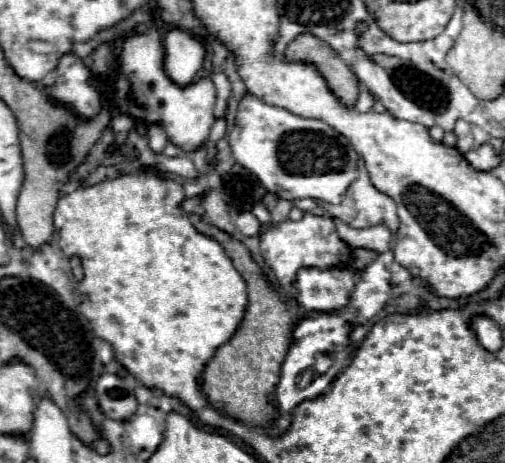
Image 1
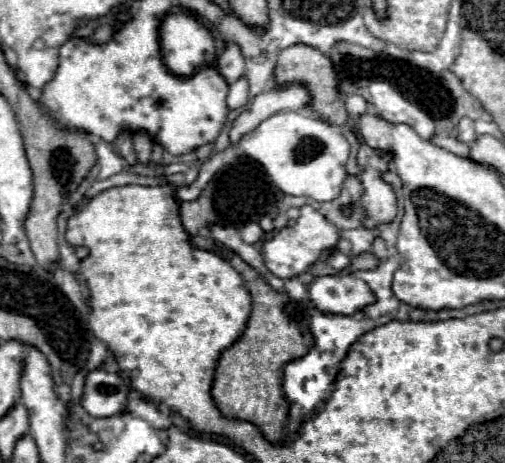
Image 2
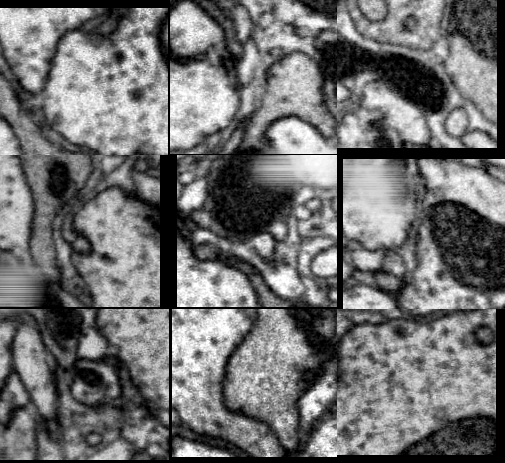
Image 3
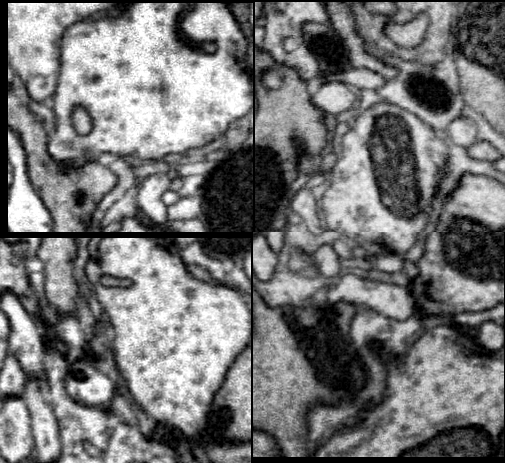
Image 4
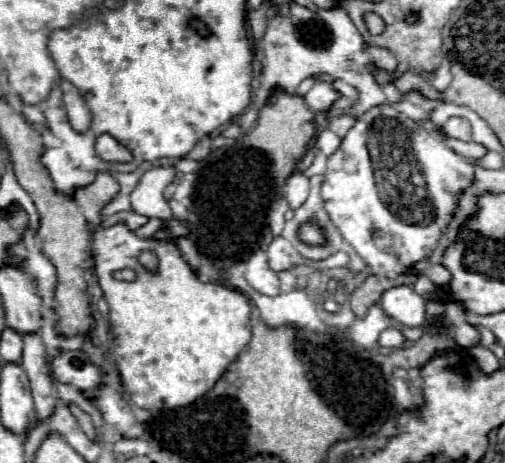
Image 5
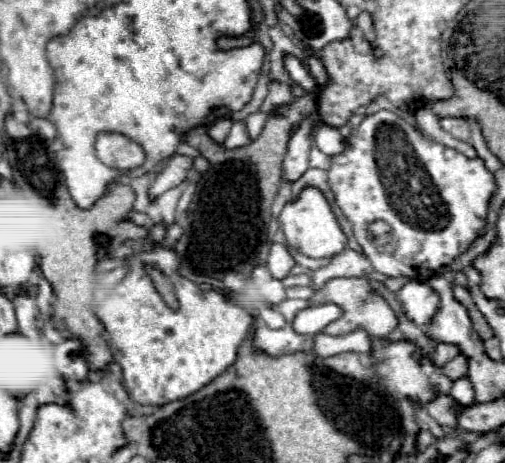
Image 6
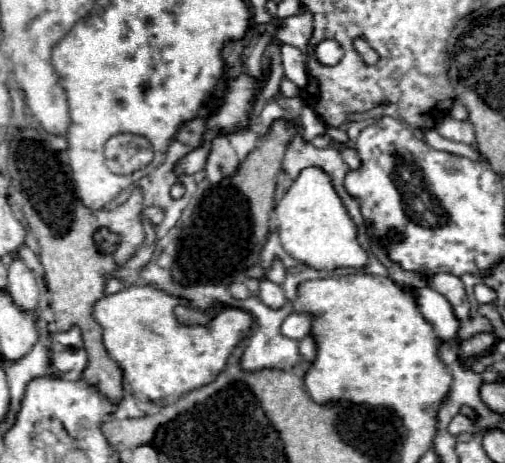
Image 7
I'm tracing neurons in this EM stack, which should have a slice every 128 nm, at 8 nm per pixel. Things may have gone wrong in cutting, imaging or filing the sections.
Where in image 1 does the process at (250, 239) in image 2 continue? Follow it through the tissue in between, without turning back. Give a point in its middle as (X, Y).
(250, 226)

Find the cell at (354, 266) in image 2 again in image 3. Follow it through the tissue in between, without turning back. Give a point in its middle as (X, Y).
(386, 281)

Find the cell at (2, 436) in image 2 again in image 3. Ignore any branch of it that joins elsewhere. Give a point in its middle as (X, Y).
(13, 396)

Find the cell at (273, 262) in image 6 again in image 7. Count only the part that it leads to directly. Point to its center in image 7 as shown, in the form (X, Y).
(278, 274)

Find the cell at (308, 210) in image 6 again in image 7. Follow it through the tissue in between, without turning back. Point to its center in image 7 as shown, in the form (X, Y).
(315, 228)

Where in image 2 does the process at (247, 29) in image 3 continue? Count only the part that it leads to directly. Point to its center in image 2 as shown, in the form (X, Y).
(231, 64)

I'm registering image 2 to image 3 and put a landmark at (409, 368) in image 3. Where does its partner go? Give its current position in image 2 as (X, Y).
(418, 376)

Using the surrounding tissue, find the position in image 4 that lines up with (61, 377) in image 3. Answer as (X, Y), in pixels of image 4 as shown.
(59, 387)

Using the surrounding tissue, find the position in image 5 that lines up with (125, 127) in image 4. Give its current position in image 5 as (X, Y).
(117, 125)

